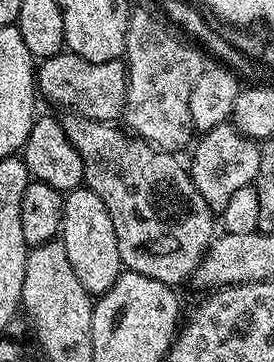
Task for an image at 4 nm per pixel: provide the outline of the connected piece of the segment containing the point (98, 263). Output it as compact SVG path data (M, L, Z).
M82 186L64 193L64 197L59 239L65 244L67 258L71 261L71 270L75 270L75 278L79 278L79 282L83 282L90 296L96 298L111 290L111 286L115 286L123 271L119 238L115 238L111 214L107 214L107 206L103 206L103 198L99 198L99 194Z

